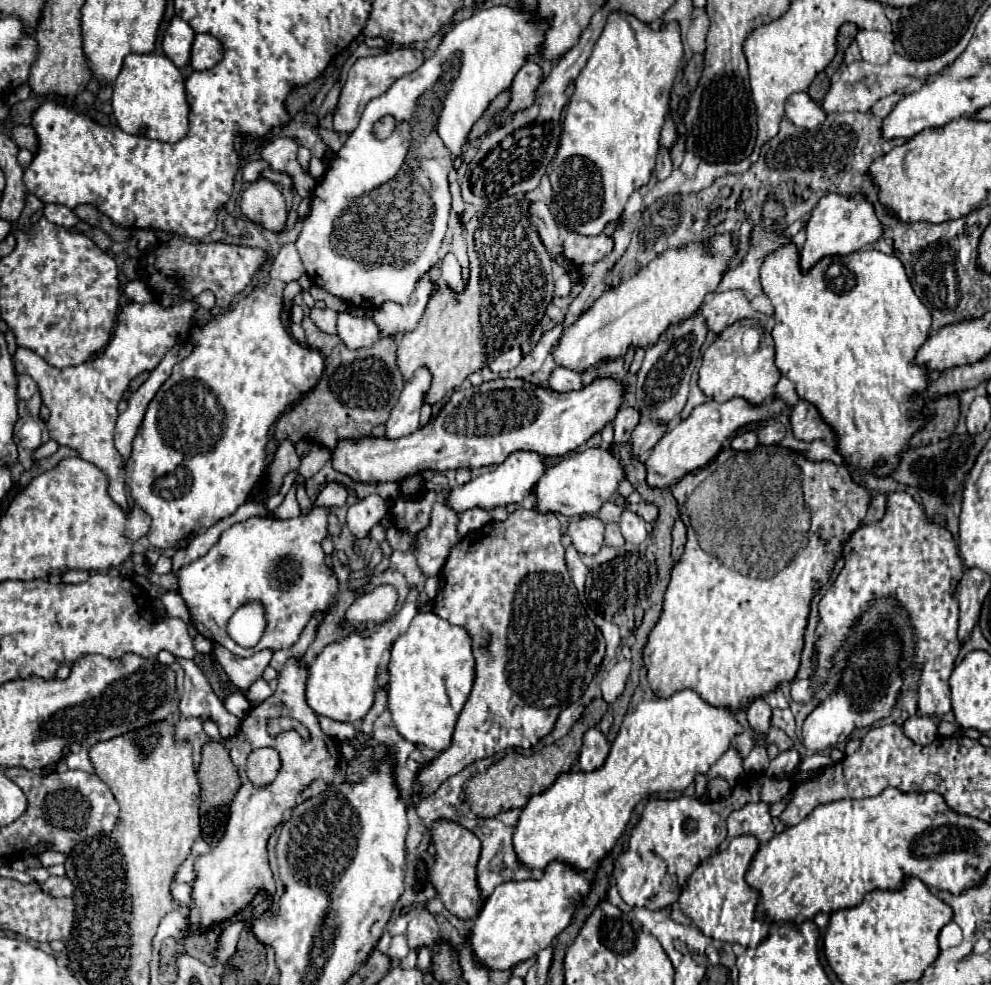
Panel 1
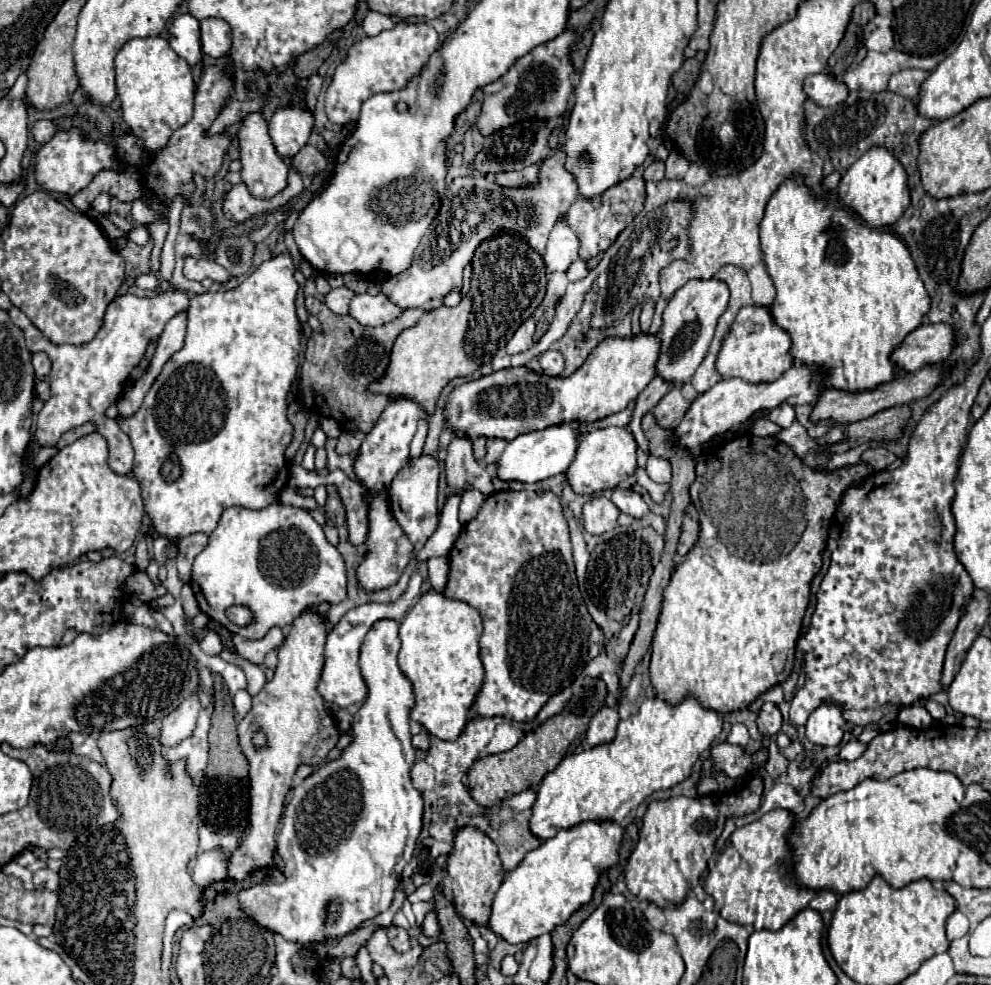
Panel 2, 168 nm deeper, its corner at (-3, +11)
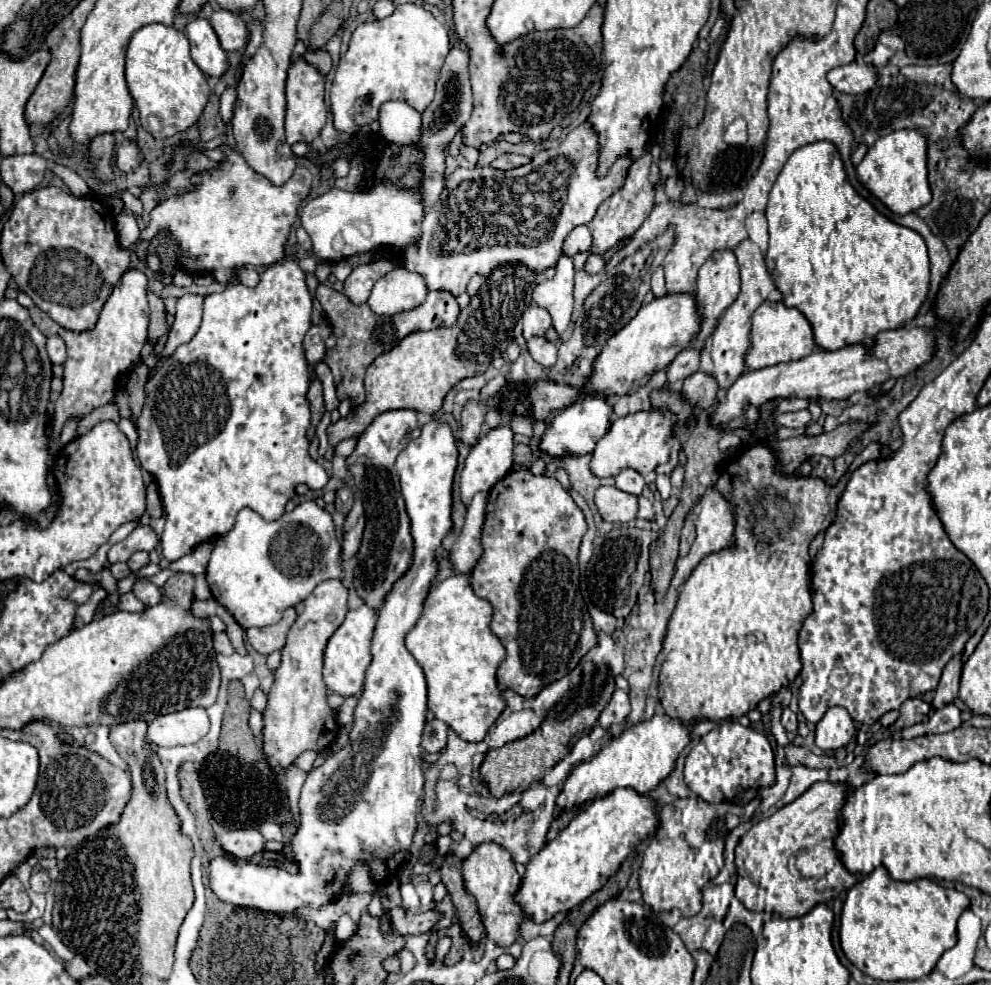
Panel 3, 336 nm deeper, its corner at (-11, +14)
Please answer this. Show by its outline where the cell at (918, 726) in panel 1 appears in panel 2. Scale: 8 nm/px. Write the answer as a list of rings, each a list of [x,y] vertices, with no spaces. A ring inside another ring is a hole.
[[[919,704],[901,708],[899,714],[897,714],[897,720],[905,726],[911,726],[911,728],[927,728],[933,722],[933,718],[925,710],[925,706],[919,706]]]

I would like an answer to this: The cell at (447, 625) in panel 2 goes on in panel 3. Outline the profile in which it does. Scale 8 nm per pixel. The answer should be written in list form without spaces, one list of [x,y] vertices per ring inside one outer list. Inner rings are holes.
[[[451,575],[449,579],[435,583],[431,587],[419,621],[405,637],[407,651],[417,659],[427,679],[429,711],[435,715],[435,719],[449,725],[461,739],[471,743],[483,741],[483,737],[487,735],[487,729],[495,723],[495,719],[501,715],[505,707],[501,699],[501,687],[495,681],[495,671],[505,657],[505,649],[489,629],[491,615],[493,615],[491,603],[485,599],[479,599],[473,593],[469,585],[469,575]]]

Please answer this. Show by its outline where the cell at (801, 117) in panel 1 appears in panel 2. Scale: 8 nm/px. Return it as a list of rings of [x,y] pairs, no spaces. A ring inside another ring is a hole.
[[[825,72],[809,76],[805,80],[805,92],[811,100],[817,100],[817,104],[825,106],[837,106],[849,96],[847,84]]]

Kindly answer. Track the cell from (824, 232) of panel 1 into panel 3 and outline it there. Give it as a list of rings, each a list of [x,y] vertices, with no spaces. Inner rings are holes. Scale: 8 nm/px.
[[[901,129],[881,137],[869,147],[863,161],[857,165],[857,179],[895,215],[907,215],[931,201],[927,183],[927,145],[919,131]]]

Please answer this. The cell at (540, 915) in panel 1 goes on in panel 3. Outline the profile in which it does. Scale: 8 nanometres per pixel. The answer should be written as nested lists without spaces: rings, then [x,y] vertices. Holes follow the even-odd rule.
[[[615,789],[611,795],[595,799],[579,811],[573,821],[537,853],[537,857],[531,857],[513,899],[533,923],[545,923],[557,913],[567,913],[599,891],[621,867],[633,847],[655,833],[655,829],[657,817],[649,797],[639,795],[633,789]]]

